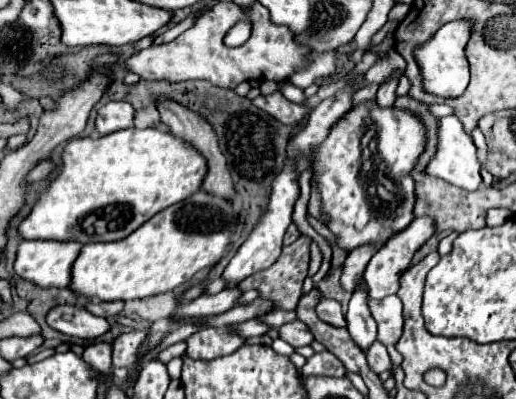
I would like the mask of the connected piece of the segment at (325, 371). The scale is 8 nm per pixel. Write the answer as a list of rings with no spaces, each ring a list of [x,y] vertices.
[[[323,352],[323,354],[315,354],[313,358],[309,358],[307,364],[301,368],[301,372],[303,372],[303,376],[341,378],[341,376],[345,376],[345,366],[331,352]]]

